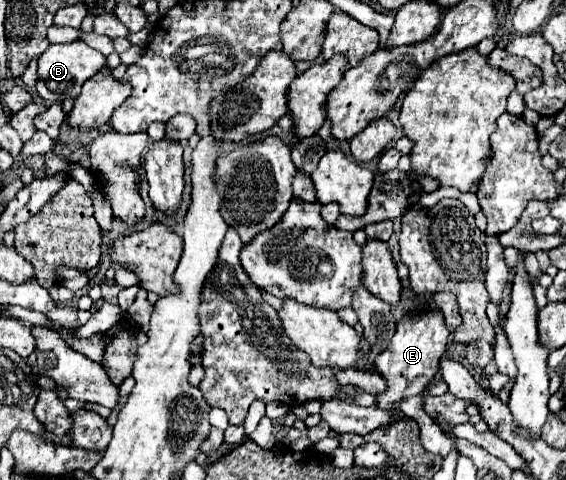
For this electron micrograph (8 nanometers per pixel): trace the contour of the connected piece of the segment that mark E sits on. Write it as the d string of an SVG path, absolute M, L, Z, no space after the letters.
M436 307L424 309L422 313L418 313L414 317L402 317L398 321L396 333L390 339L388 347L382 351L382 355L378 355L374 359L374 363L378 367L378 375L388 383L386 393L378 395L378 407L382 407L390 413L396 413L398 401L424 393L426 385L430 385L430 379L438 371L440 357L444 355L446 345L448 345L448 335L450 335L450 329L444 323L442 311L438 311Z

